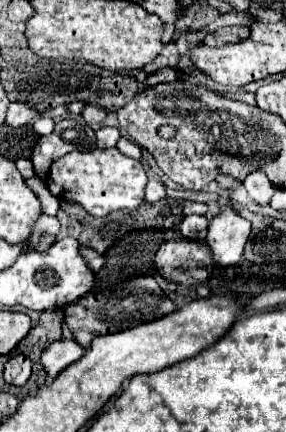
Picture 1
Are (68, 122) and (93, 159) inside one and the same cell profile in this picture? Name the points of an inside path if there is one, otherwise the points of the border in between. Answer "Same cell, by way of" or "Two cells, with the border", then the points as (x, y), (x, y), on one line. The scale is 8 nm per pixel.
Two cells, with the border (46, 180), (48, 168), (52, 165), (52, 162), (72, 151), (89, 151), (96, 148)

